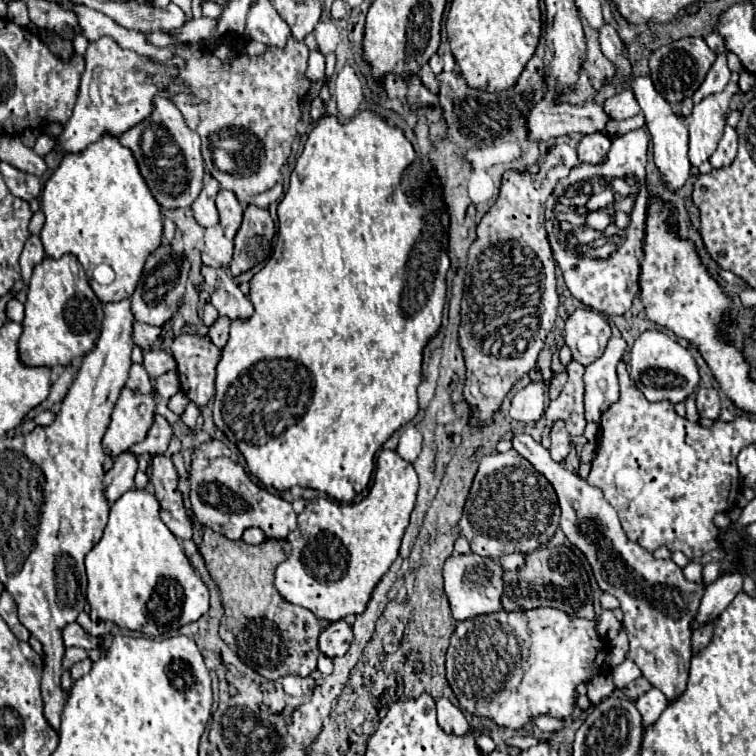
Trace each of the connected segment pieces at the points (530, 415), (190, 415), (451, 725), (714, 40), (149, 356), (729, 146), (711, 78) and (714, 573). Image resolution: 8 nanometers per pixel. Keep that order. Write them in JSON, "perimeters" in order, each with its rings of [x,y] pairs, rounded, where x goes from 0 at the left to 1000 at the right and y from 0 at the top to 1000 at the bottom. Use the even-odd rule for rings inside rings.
{"perimeters":[[[[701,507],[677,525],[675,536],[677,554],[706,560],[717,552],[717,544],[720,544],[720,507]]],[[[251,530],[238,554],[250,567],[257,567],[261,553],[265,550],[265,548],[266,544],[255,532]]],[[[587,922],[577,927],[577,935],[579,935],[579,959],[585,962],[585,967],[590,967],[593,972],[616,972],[616,967],[622,967],[622,959],[608,935],[598,933]]],[[[942,41],[942,44],[934,49],[934,57],[937,57],[937,62],[939,62],[944,70],[960,70],[960,57],[958,57],[958,52],[955,52],[952,44]]],[[[198,462],[198,464],[190,464],[190,485],[193,485],[198,501],[204,504],[209,496],[214,496],[220,491],[233,491],[233,478],[225,470],[225,464]]],[[[960,168],[958,179],[955,179],[955,184],[950,189],[950,197],[939,208],[939,218],[944,224],[966,218],[974,210],[974,194],[976,194],[976,179],[974,179],[974,173],[968,168]]],[[[950,73],[944,86],[939,89],[931,110],[921,118],[921,123],[915,126],[918,136],[926,136],[931,128],[942,126],[942,123],[952,123],[966,107],[966,91],[960,86],[960,73]]],[[[942,739],[939,745],[931,747],[931,774],[939,774],[950,761],[952,761],[952,742],[950,739]]]]}

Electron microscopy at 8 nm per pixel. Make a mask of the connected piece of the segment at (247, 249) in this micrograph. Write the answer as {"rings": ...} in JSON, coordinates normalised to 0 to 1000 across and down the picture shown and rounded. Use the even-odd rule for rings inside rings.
{"rings":[[[328,271],[320,300],[310,313],[310,340],[304,345],[307,366],[339,353],[357,340],[362,308],[365,303],[354,276]]]}

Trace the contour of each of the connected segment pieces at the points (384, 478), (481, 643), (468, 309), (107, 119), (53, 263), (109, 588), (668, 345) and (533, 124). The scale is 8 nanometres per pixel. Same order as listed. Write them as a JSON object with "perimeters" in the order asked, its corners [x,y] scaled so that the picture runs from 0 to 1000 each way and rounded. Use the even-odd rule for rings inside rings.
{"perimeters":[[[[505,594],[500,602],[500,618],[495,628],[495,642],[484,660],[476,665],[447,665],[434,657],[418,657],[407,663],[405,673],[394,681],[392,700],[381,708],[386,721],[384,737],[365,753],[365,776],[370,787],[389,800],[413,808],[421,819],[450,821],[458,813],[476,813],[492,787],[492,779],[503,763],[516,753],[519,742],[526,737],[532,708],[540,697],[542,679],[548,673],[553,649],[553,628],[545,612],[524,602],[524,597]]],[[[733,803],[656,808],[603,827],[590,861],[590,901],[611,938],[685,967],[712,946],[754,948],[762,906],[799,885],[802,861],[788,821],[754,816]]],[[[738,189],[725,200],[720,200],[720,205],[712,213],[709,229],[701,229],[698,224],[696,226],[669,224],[664,229],[664,247],[653,271],[632,295],[630,316],[619,332],[614,390],[608,401],[608,433],[606,433],[606,456],[614,467],[614,480],[616,480],[616,507],[611,522],[632,565],[651,560],[653,546],[661,541],[677,509],[709,483],[712,467],[717,464],[720,451],[733,430],[738,411],[735,361],[733,361],[735,348],[722,316],[720,269],[728,261],[735,239],[749,234],[751,226],[765,216],[767,213],[762,197],[754,194],[751,189]]],[[[135,49],[116,60],[111,78],[114,94],[108,97],[98,152],[85,165],[82,179],[74,181],[77,194],[82,194],[87,202],[106,202],[122,187],[130,187],[135,179],[156,181],[159,176],[183,165],[198,152],[204,126],[225,128],[228,112],[238,112],[246,123],[251,123],[251,118],[238,104],[243,83],[241,78],[235,78],[235,73],[230,73],[225,83],[204,83],[201,78],[188,78],[188,73],[183,73],[180,67],[164,67],[164,62],[156,62],[151,52]],[[119,118],[130,118],[127,136],[119,131]]],[[[98,337],[79,343],[58,343],[45,353],[45,364],[37,374],[37,393],[32,401],[29,443],[24,470],[34,485],[71,485],[93,483],[101,472],[108,472],[124,462],[135,438],[138,403],[119,382],[111,356]]],[[[175,647],[148,665],[138,708],[130,721],[124,721],[122,729],[114,734],[114,758],[116,798],[122,803],[122,813],[127,813],[132,821],[148,821],[161,832],[188,835],[198,843],[212,843],[238,832],[246,824],[262,821],[275,808],[272,774],[251,747],[235,713],[212,687],[209,660],[190,647]]],[[[852,438],[836,456],[833,499],[857,530],[899,533],[923,512],[923,485],[907,459],[876,438]]],[[[720,126],[698,149],[698,157],[696,157],[696,171],[698,171],[698,184],[701,187],[717,187],[717,189],[725,189],[730,192],[735,181],[741,179],[749,179],[749,176],[770,176],[770,179],[778,179],[778,176],[791,176],[791,173],[799,173],[802,163],[804,163],[804,152],[799,149],[796,139],[786,136],[786,134],[775,134],[775,139],[754,139],[754,136],[743,136],[743,134],[733,134],[733,131],[725,131],[725,126]]]]}

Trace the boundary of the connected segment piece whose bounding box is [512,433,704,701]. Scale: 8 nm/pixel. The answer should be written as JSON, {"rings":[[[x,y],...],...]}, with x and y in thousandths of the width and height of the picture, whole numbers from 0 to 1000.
{"rings":[[[680,575],[677,591],[730,639],[743,671],[741,697],[746,708],[775,734],[791,774],[802,784],[817,790],[825,808],[823,824],[833,843],[831,869],[847,882],[849,893],[881,919],[884,927],[894,925],[907,911],[910,901],[915,872],[915,821],[931,787],[931,774],[913,771],[892,742],[870,742],[844,718],[836,718],[823,702],[815,673],[807,671],[796,649],[778,642],[778,636],[759,623],[730,610],[728,597],[701,575]]]}

